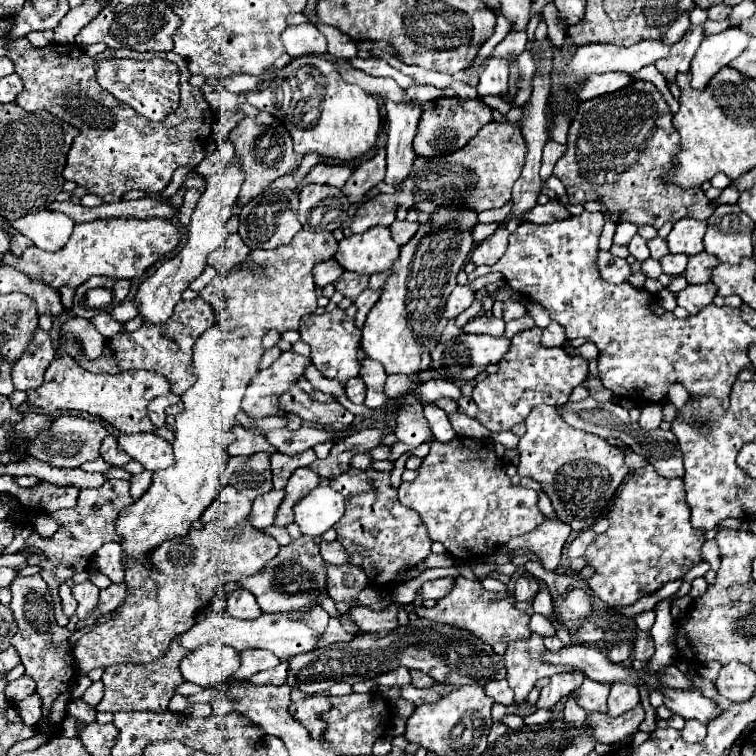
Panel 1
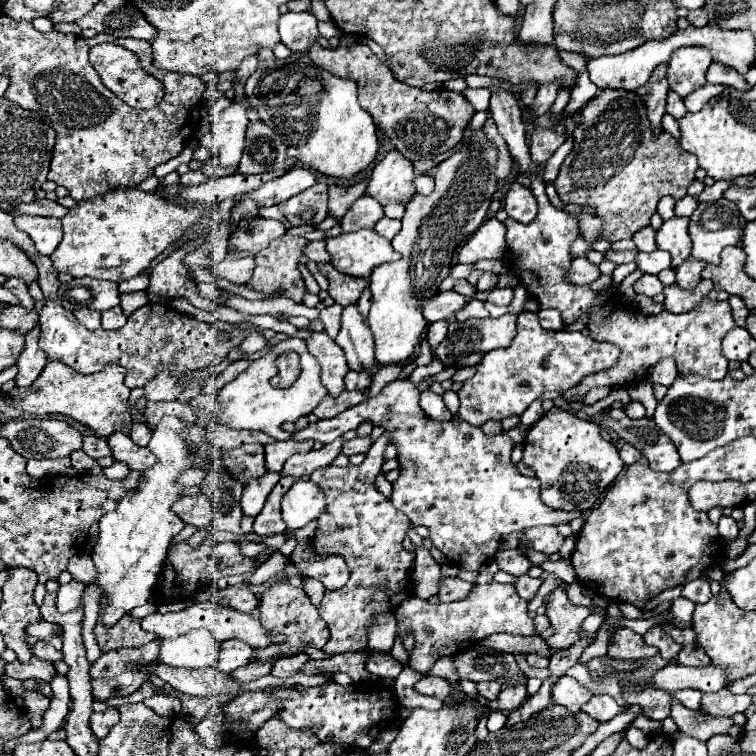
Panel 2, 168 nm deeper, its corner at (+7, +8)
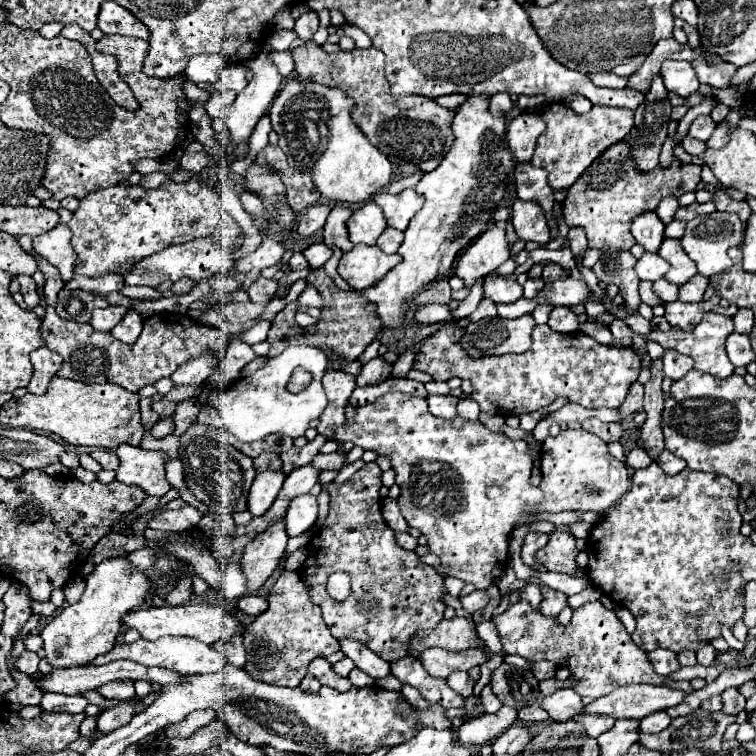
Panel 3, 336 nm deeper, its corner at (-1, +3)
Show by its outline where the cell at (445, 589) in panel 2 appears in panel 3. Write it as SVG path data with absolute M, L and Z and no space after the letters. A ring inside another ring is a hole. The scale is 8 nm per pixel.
M474 590L472 594L466 594L466 596L460 596L460 602L462 602L462 608L470 614L474 614L476 610L484 608L488 604L488 596L484 590Z

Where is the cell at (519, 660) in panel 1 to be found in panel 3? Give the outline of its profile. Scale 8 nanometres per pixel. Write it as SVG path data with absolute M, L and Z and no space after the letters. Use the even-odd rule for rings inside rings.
M502 706L496 714L484 714L482 718L474 718L464 722L458 728L458 742L462 744L484 744L492 738L502 736L502 732L516 722L516 708Z

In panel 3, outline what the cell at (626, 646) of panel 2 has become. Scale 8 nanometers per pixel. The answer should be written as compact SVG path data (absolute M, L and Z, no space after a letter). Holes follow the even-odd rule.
M654 650L654 652L648 652L648 660L652 662L654 666L654 672L660 674L660 676L668 676L670 672L676 672L680 668L678 660L676 660L676 654L670 652L670 650Z

